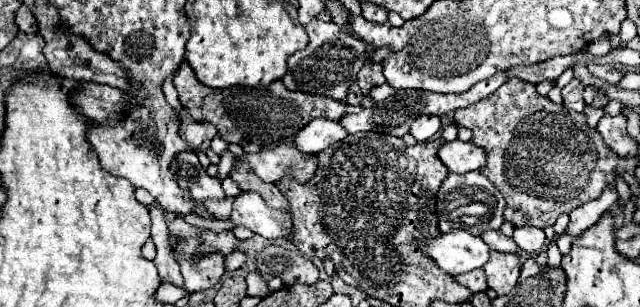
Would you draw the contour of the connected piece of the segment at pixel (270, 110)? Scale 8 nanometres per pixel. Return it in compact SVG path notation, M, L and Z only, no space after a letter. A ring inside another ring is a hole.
M182 62L178 72L174 74L174 86L178 90L178 98L182 106L190 112L190 116L198 122L210 122L218 128L220 136L228 144L248 144L254 142L258 146L276 146L288 138L292 138L304 124L312 118L330 118L340 120L348 108L346 102L334 100L330 96L292 92L284 88L280 80L272 82L268 88L242 88L234 86L228 90L214 90L204 86L196 76L190 64Z

